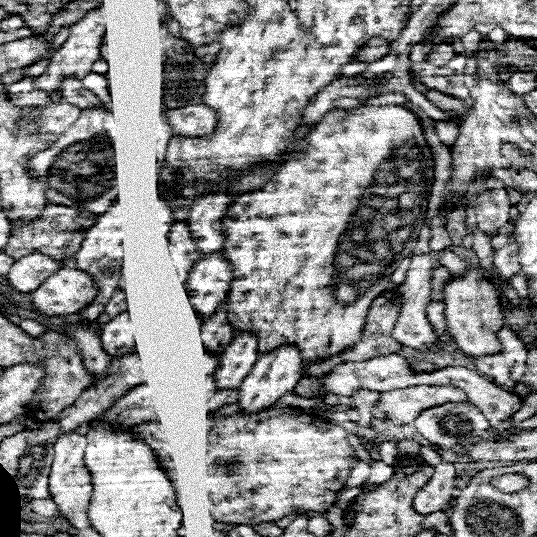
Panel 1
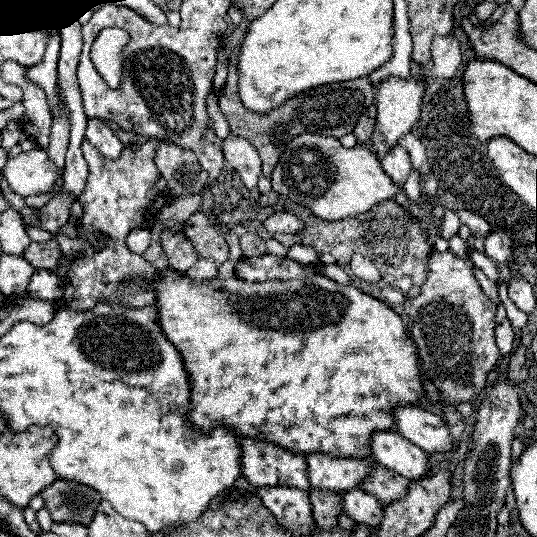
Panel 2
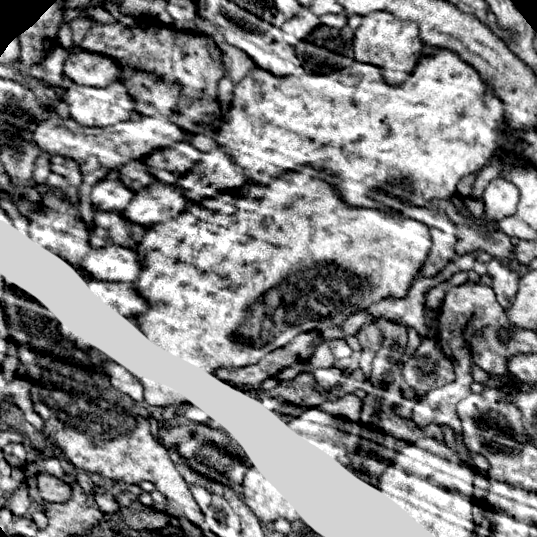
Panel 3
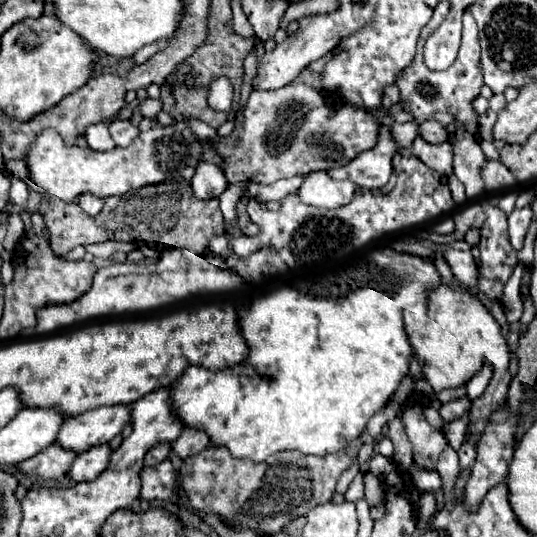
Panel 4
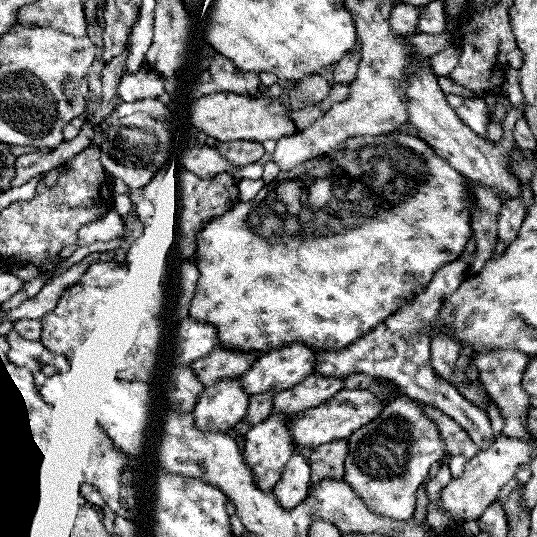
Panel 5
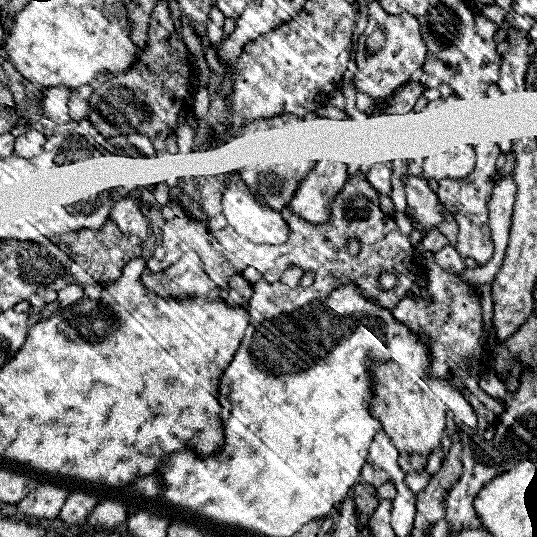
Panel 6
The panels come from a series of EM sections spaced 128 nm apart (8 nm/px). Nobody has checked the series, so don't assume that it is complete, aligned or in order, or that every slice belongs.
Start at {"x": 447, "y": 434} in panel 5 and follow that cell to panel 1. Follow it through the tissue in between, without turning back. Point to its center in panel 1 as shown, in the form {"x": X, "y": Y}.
{"x": 76, "y": 94}

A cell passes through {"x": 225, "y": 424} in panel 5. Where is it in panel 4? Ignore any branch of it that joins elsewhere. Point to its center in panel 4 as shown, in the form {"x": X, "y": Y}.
{"x": 86, "y": 466}

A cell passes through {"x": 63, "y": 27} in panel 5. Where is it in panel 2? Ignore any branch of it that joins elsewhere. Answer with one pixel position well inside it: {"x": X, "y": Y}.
{"x": 498, "y": 43}

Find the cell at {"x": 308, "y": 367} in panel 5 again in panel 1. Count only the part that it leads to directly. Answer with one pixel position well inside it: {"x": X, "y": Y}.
{"x": 211, "y": 280}

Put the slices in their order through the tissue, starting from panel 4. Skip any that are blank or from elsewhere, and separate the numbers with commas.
4, 6, 2, 3, 1, 5

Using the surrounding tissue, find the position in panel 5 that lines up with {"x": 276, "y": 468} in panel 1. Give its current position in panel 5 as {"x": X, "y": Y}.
{"x": 94, "y": 314}

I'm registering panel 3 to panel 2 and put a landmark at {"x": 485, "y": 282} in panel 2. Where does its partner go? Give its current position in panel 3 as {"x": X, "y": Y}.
{"x": 97, "y": 483}

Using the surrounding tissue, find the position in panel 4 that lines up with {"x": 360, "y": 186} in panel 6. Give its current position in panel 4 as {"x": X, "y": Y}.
{"x": 418, "y": 146}

